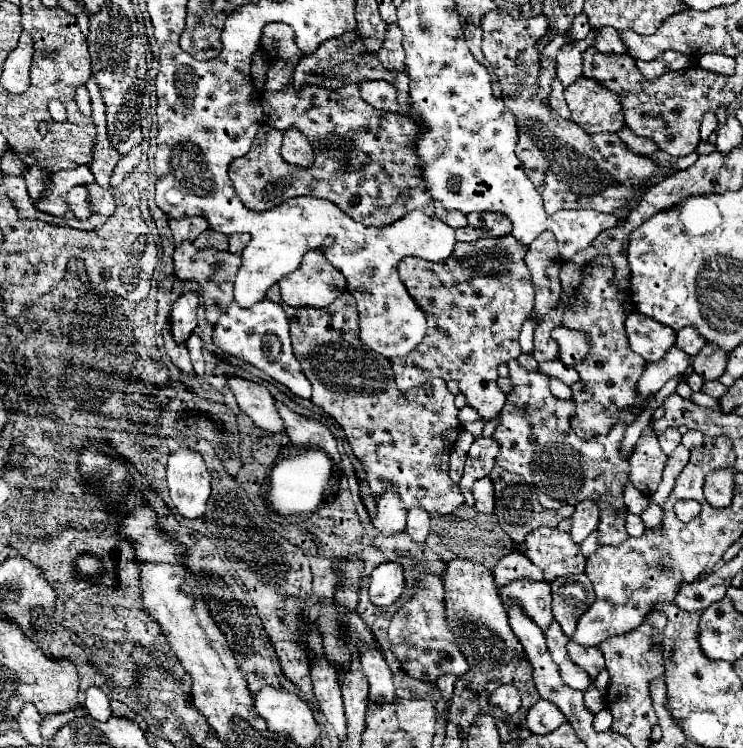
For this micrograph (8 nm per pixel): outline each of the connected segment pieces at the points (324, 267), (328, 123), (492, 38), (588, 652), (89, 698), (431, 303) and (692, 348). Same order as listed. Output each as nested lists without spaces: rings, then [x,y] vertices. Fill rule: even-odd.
[[[322,251],[306,253],[300,267],[278,285],[282,301],[290,307],[322,309],[346,291],[346,279],[326,261]]]
[[[290,81],[288,87],[282,91],[264,91],[262,107],[268,125],[260,127],[260,133],[254,137],[252,149],[246,153],[246,157],[240,157],[234,163],[230,163],[228,170],[238,197],[248,209],[256,212],[268,211],[292,197],[314,193],[318,197],[330,199],[348,217],[352,217],[354,221],[366,227],[390,225],[414,209],[426,213],[428,217],[434,217],[434,199],[426,189],[422,177],[422,161],[416,155],[418,127],[410,117],[396,113],[382,113],[372,105],[366,105],[366,101],[362,101],[358,93],[358,85],[346,85],[338,91],[330,91],[320,85],[302,85],[302,89],[296,91],[294,81]],[[292,127],[304,133],[310,145],[314,147],[314,151],[318,151],[314,167],[310,169],[294,169],[292,165],[286,165],[286,161],[282,161],[280,157],[280,145],[282,145],[280,131],[288,131]]]
[[[504,9],[484,13],[482,53],[498,77],[502,101],[516,117],[516,157],[522,161],[526,177],[542,195],[546,215],[554,215],[560,209],[584,207],[602,213],[624,209],[644,181],[664,171],[654,161],[622,147],[616,133],[582,133],[574,121],[562,119],[554,109],[550,109],[548,101],[538,97],[538,85],[530,85],[530,19],[514,19]]]
[[[568,641],[568,655],[576,665],[586,669],[592,679],[604,669],[602,651],[598,647],[584,647],[584,645],[578,645],[576,641]]]
[[[92,685],[92,687],[86,691],[84,709],[88,711],[88,715],[92,715],[92,717],[98,719],[98,721],[106,721],[106,719],[112,715],[112,711],[110,711],[110,701],[108,701],[106,693],[104,693],[100,687],[96,687],[96,685]]]
[[[512,235],[456,243],[452,255],[442,263],[406,257],[398,265],[400,279],[410,297],[426,315],[426,337],[404,357],[392,359],[398,389],[428,383],[434,377],[458,381],[466,405],[474,407],[482,421],[500,415],[506,395],[496,385],[498,365],[516,359],[522,351],[518,335],[522,323],[534,307],[534,287],[526,269],[526,245]]]
[[[686,327],[686,329],[680,329],[678,335],[676,335],[676,347],[682,349],[682,351],[684,351],[686,355],[690,355],[690,357],[698,355],[698,351],[700,351],[704,345],[706,345],[706,341],[704,341],[704,337],[702,337],[696,329]]]

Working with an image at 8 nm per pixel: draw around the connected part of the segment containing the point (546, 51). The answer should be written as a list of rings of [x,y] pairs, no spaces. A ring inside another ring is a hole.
[[[554,37],[554,39],[552,39],[552,41],[542,49],[542,55],[546,55],[548,59],[556,59],[558,49],[560,49],[566,41],[570,41],[570,39],[566,39],[566,37]]]

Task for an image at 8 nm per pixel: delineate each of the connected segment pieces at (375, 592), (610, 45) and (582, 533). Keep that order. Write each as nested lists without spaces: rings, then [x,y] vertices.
[[[382,563],[370,573],[368,595],[376,607],[388,607],[404,591],[404,575],[398,563]]]
[[[602,27],[602,29],[594,29],[596,39],[594,39],[594,47],[602,53],[626,53],[626,47],[620,41],[620,35],[616,29],[612,27]]]
[[[582,501],[576,505],[576,511],[572,515],[572,529],[570,537],[574,543],[582,543],[598,525],[598,507],[594,501]]]

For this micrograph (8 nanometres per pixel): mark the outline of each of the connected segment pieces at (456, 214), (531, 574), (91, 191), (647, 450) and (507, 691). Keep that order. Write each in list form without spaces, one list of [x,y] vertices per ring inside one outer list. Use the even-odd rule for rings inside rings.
[[[436,205],[436,215],[438,215],[446,225],[450,225],[452,229],[466,227],[466,215],[460,213],[460,211],[446,211],[444,207]]]
[[[510,551],[506,557],[498,561],[498,565],[492,567],[492,575],[498,587],[516,579],[534,579],[534,581],[544,579],[542,569],[538,569],[536,565],[530,565],[530,561],[522,557],[522,553],[514,553],[514,551]]]
[[[88,185],[88,195],[90,195],[90,211],[94,215],[106,215],[110,217],[114,213],[114,197],[108,189],[102,189],[100,185]]]
[[[652,423],[642,431],[636,449],[630,459],[630,483],[646,497],[652,497],[658,483],[662,481],[662,469],[666,465],[666,455],[658,445]]]
[[[500,685],[490,695],[490,705],[500,707],[504,713],[516,713],[520,709],[520,693],[512,685]]]

